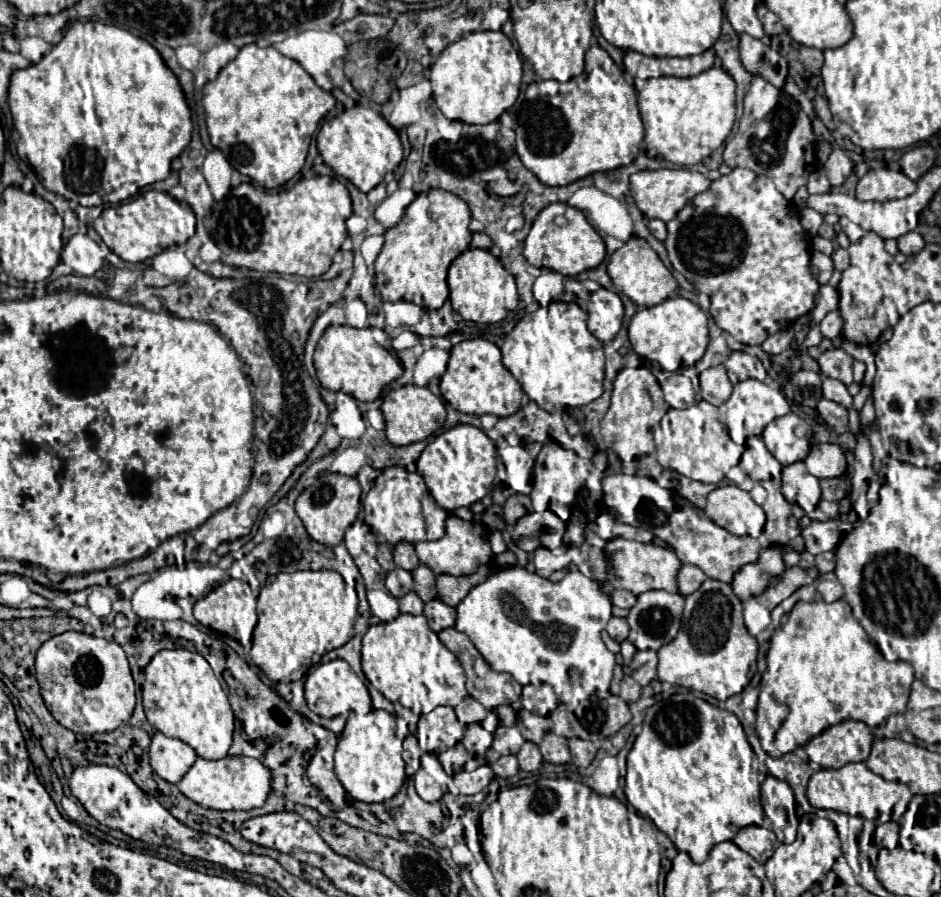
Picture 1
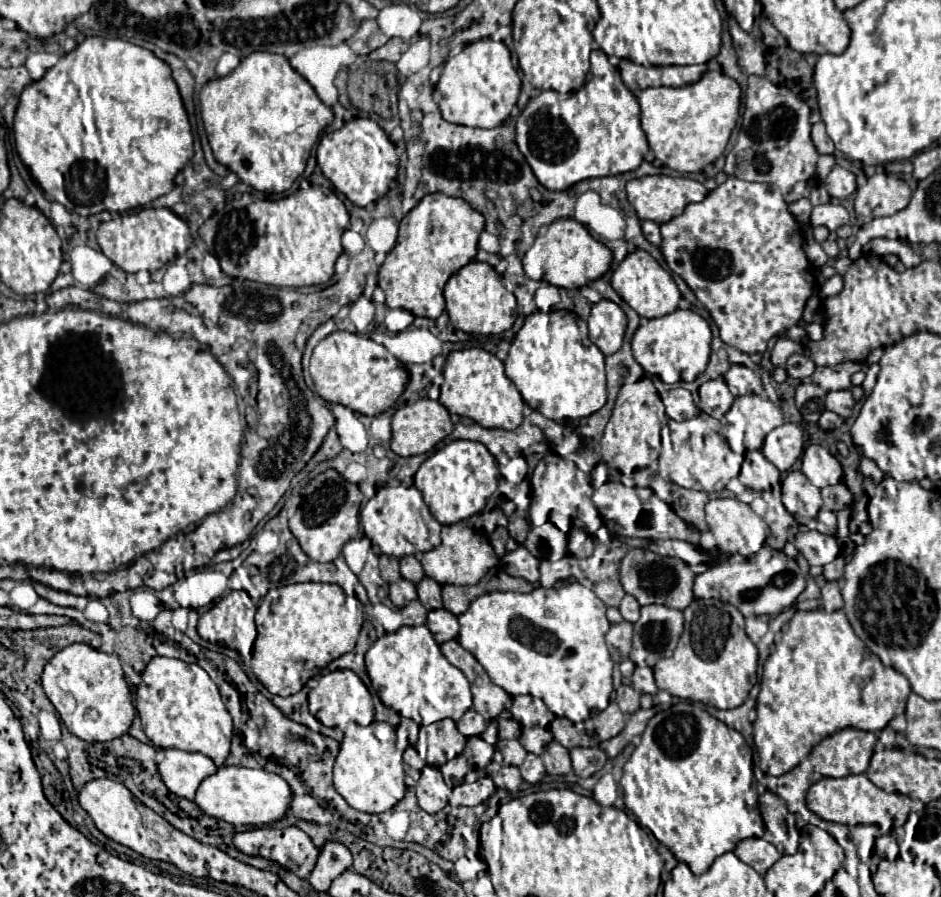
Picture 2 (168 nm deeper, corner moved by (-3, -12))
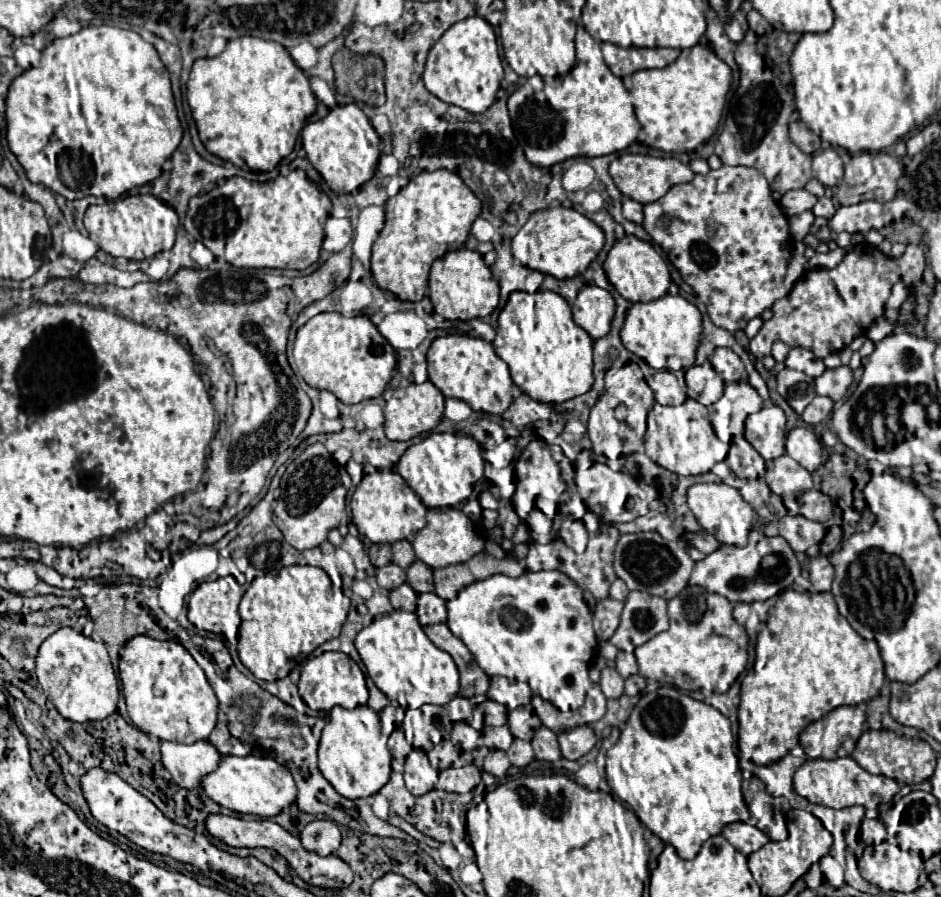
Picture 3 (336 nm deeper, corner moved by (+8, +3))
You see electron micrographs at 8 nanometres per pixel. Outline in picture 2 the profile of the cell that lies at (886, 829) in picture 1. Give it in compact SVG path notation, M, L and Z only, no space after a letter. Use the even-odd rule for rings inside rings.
M888 833L879 837L875 841L874 853L881 859L896 860L899 854L899 846L895 836Z

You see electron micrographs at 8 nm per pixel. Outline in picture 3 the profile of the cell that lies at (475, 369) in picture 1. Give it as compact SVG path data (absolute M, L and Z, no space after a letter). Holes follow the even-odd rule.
M446 335L434 339L426 353L428 379L444 393L466 401L474 411L504 413L512 403L512 379L508 365L496 355L492 343L466 335Z

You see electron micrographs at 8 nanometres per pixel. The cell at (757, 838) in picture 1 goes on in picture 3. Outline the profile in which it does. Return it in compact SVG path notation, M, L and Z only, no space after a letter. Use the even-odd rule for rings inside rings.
M748 823L726 825L722 829L722 835L728 839L728 843L732 843L744 855L750 855L750 853L758 851L760 847L764 847L770 841L760 829L748 825Z

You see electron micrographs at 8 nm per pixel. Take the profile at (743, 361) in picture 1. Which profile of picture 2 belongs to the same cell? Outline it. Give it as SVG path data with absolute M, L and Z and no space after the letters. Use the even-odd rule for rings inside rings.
M733 364L725 372L725 382L727 382L727 386L729 386L729 390L731 390L733 396L743 396L743 394L759 394L759 396L765 396L763 384L761 384L761 376L755 374L747 366Z

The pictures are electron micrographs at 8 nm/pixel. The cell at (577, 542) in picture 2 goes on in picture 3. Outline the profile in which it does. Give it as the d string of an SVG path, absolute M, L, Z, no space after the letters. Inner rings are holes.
M566 517L562 527L560 527L560 537L562 541L572 547L576 553L582 553L586 549L588 543L588 531L584 527L582 521L574 519L574 517Z

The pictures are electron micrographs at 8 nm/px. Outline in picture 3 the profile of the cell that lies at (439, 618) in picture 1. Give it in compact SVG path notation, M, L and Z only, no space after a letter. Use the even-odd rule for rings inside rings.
M422 593L418 597L416 615L420 625L434 625L446 621L446 601L440 599L436 593Z

